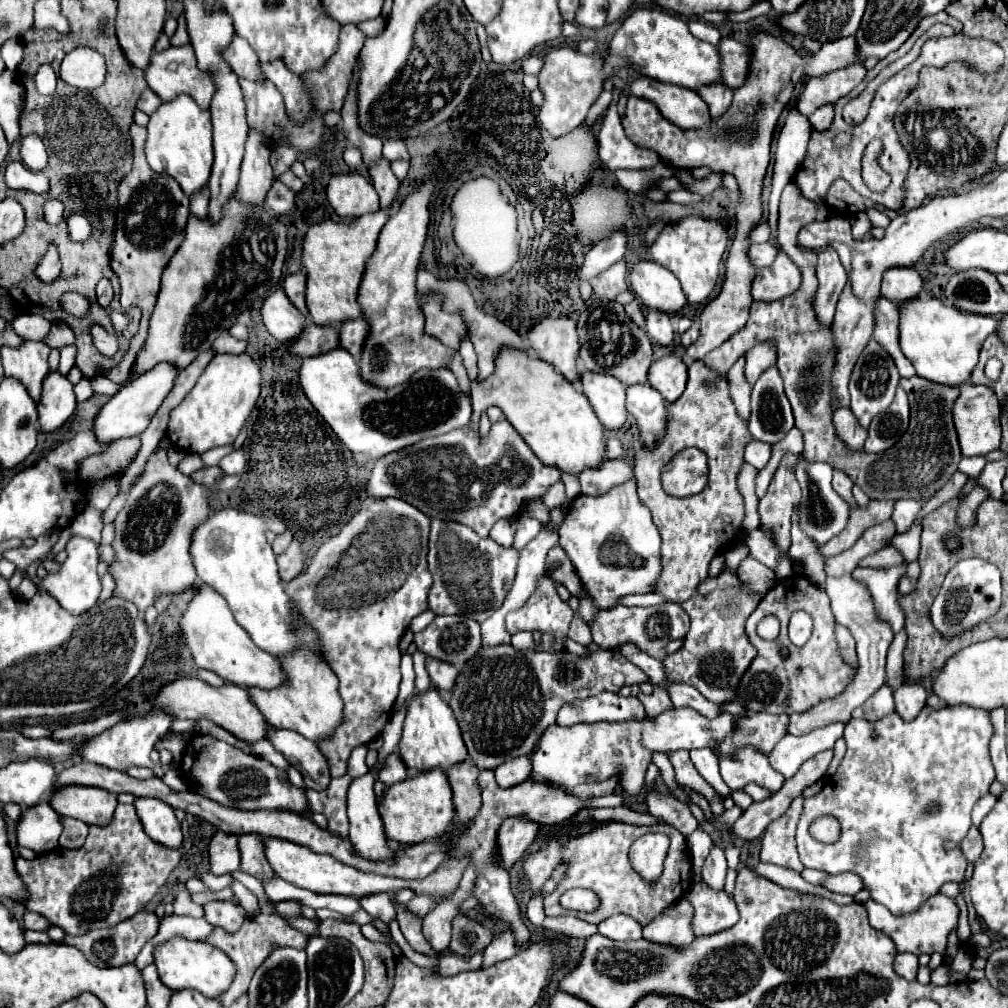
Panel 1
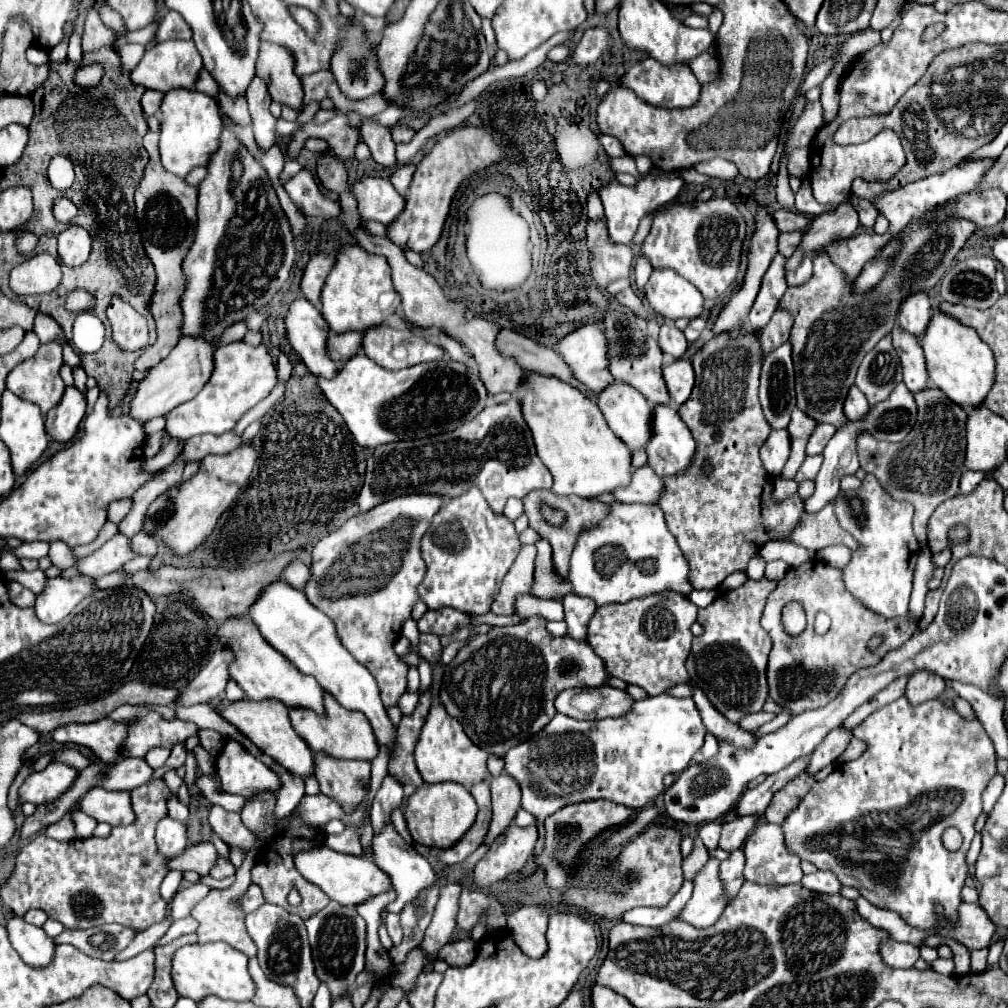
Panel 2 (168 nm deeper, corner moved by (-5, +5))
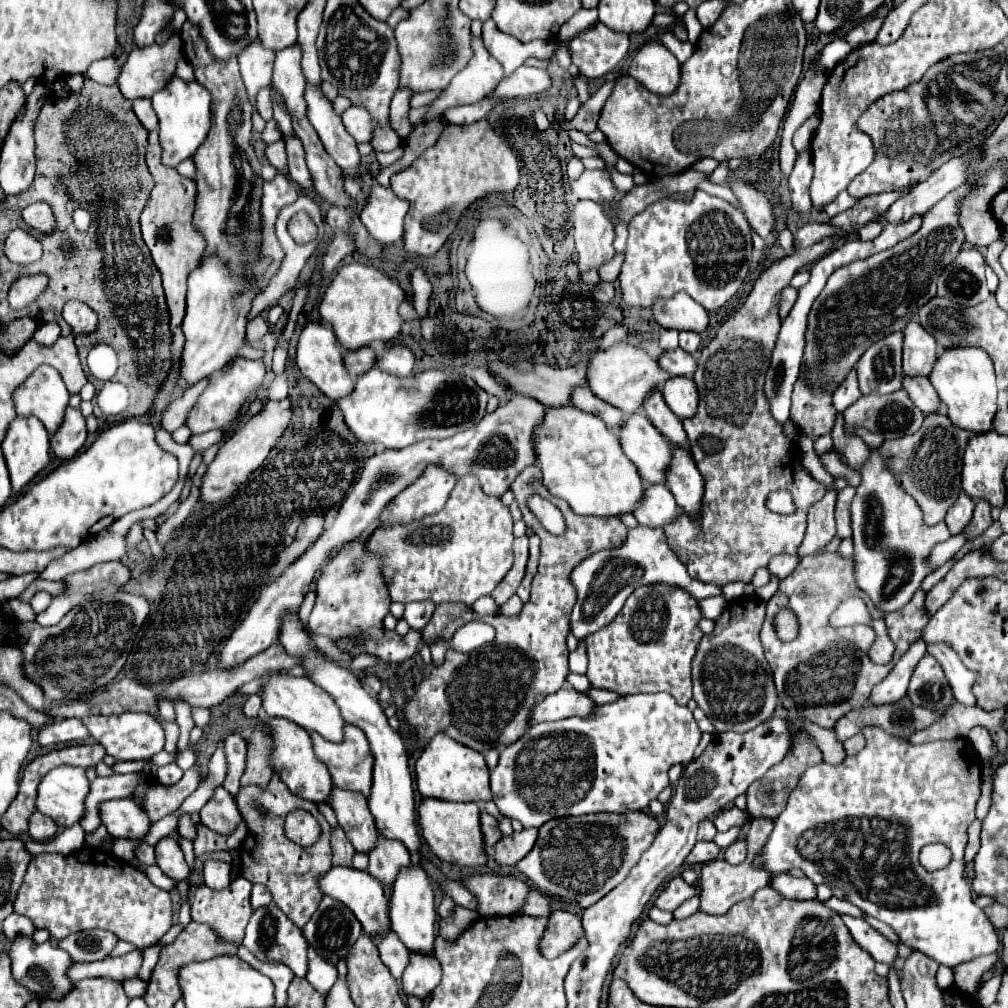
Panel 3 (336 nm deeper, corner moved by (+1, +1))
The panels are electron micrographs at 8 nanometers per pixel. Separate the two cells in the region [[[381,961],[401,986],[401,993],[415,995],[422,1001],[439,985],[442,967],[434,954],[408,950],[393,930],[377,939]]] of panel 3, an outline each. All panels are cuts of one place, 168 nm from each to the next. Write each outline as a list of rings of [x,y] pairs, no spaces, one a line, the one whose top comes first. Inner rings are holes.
[[[387,930],[377,939],[377,947],[384,966],[399,983],[409,963],[409,950],[393,930]]]
[[[409,950],[409,963],[399,982],[401,993],[415,995],[422,1001],[439,985],[442,979],[442,967],[434,954]]]

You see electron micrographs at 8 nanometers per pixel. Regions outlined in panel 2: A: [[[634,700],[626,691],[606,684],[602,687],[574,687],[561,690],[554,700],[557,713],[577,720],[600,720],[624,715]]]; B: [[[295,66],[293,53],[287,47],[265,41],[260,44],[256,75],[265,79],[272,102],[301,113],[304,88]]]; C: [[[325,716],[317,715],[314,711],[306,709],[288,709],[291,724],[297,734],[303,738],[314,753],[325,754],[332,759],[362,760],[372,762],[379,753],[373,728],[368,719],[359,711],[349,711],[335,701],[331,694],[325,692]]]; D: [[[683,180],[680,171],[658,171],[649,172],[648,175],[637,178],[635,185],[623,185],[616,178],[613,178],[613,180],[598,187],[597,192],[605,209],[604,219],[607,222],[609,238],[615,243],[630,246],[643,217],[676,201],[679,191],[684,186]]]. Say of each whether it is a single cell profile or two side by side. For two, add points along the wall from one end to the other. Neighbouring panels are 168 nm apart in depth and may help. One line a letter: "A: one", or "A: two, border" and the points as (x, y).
A: one
B: one
C: one
D: one

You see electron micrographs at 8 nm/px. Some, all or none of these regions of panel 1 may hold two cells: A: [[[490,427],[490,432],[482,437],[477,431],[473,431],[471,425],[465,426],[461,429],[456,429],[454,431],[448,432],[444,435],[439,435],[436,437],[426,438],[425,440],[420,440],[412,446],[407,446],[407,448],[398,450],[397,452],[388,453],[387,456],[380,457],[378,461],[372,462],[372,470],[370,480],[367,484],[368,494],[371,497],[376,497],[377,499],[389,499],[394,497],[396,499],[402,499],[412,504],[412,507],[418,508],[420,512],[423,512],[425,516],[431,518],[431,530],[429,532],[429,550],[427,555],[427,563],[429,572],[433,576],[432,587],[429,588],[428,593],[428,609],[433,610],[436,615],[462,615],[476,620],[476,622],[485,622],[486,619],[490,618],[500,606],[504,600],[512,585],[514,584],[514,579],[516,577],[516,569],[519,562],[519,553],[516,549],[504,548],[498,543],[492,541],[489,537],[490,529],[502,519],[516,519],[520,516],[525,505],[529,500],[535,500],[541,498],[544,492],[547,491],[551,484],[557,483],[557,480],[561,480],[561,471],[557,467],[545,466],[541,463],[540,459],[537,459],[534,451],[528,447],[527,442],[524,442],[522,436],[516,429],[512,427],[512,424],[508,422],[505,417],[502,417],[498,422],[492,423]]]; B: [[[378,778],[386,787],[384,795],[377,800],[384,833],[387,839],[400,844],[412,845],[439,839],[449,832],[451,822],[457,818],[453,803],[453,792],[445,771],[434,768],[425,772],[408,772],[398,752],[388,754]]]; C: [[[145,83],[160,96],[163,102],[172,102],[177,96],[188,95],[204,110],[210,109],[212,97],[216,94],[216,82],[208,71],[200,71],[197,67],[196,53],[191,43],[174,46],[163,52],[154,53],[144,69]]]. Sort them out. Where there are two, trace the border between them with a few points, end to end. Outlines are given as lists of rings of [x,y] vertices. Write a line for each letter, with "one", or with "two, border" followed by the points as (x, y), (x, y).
A: two, border (431, 519), (457, 520), (469, 527), (479, 537), (488, 537)
B: two, border (409, 773), (399, 782), (392, 783), (386, 787)
C: one

